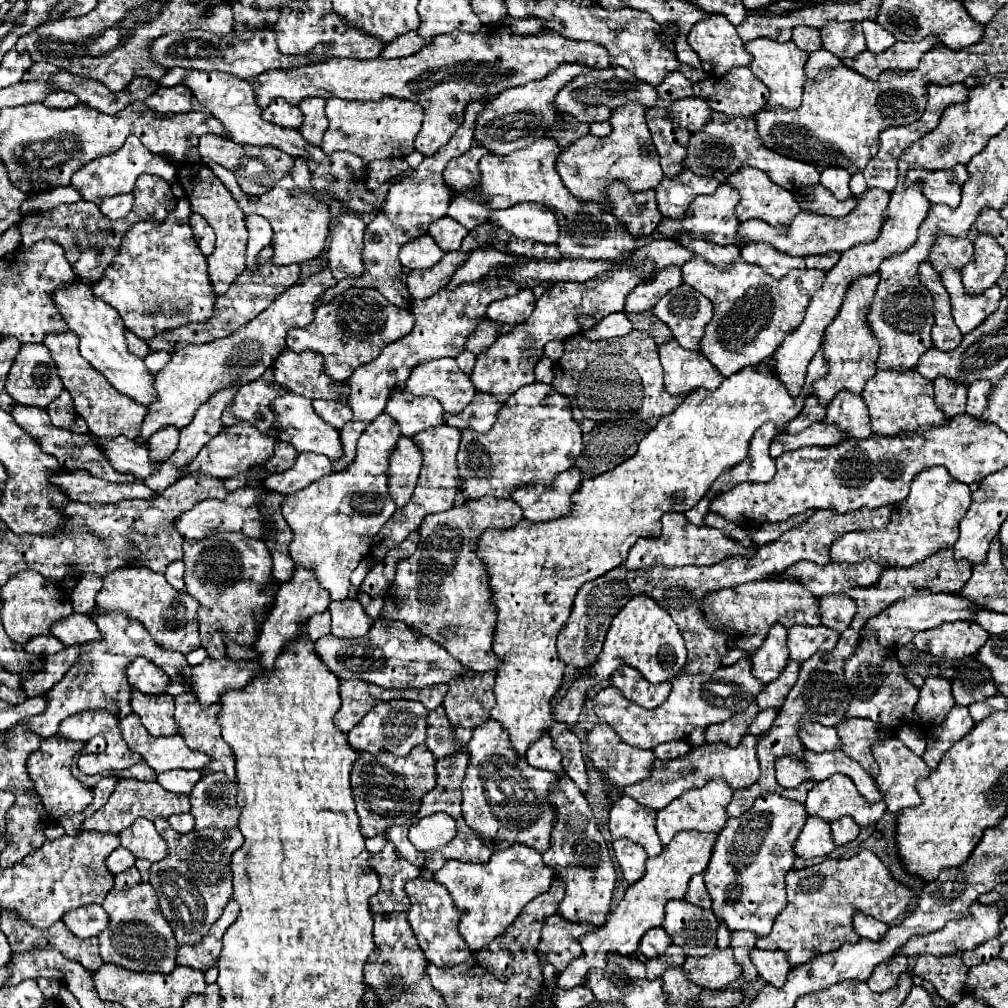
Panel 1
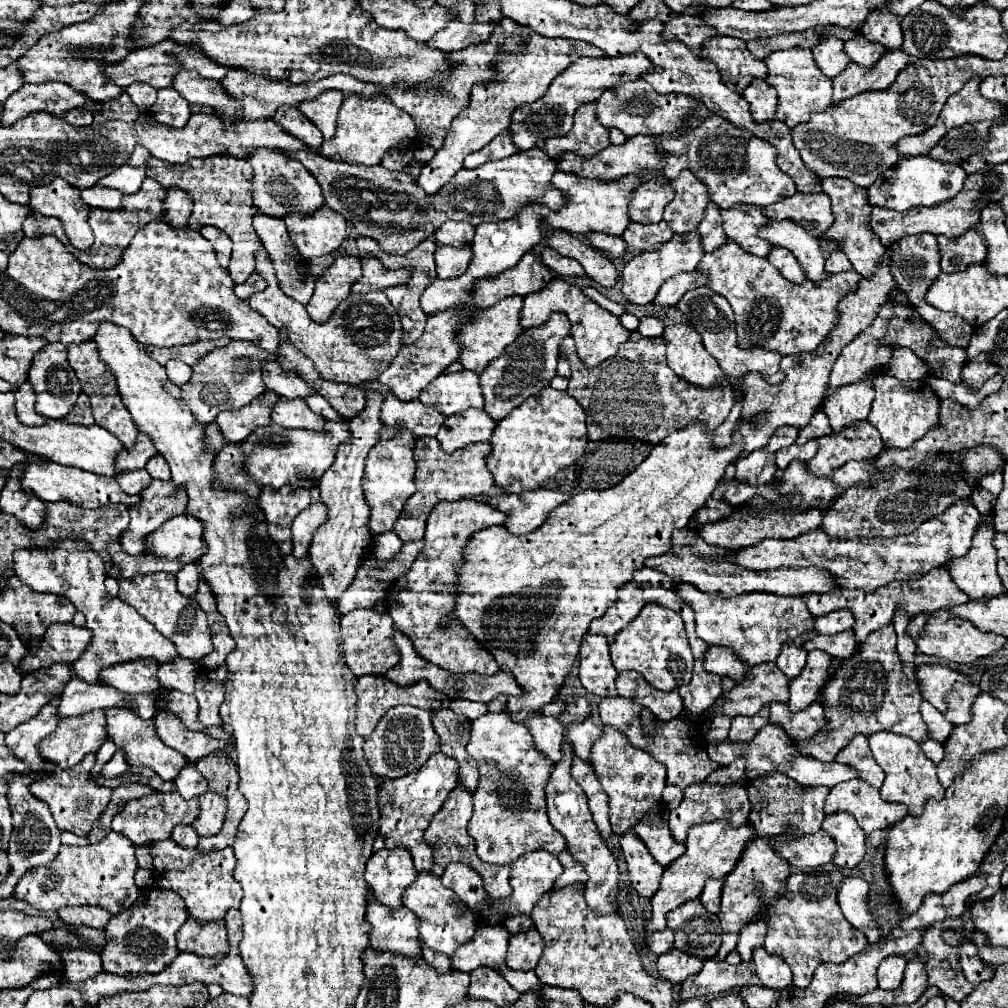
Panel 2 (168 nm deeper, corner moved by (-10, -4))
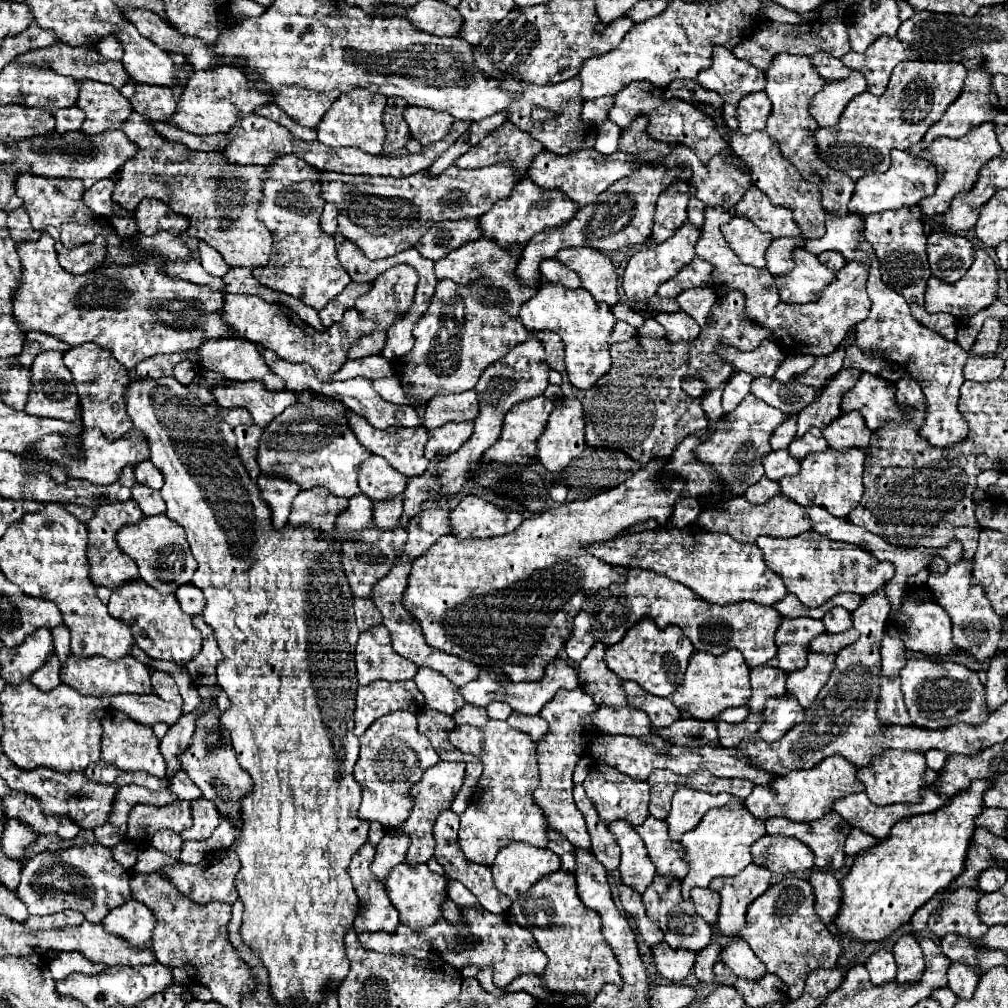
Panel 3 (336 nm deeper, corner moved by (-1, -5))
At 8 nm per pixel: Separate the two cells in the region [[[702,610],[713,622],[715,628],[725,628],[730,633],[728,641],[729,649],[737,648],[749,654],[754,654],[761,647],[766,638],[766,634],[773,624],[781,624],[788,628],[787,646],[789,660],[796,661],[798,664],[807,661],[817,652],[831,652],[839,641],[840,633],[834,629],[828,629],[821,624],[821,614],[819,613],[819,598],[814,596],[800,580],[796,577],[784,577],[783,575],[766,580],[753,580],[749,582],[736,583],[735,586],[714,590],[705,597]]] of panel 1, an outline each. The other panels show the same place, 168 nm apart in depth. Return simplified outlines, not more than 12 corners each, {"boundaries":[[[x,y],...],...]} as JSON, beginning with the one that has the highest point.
{"boundaries":[[[783,575],[714,590],[702,610],[757,652],[773,624],[821,625],[819,598]],[[824,625],[788,628],[789,660],[831,652],[840,633]]]}

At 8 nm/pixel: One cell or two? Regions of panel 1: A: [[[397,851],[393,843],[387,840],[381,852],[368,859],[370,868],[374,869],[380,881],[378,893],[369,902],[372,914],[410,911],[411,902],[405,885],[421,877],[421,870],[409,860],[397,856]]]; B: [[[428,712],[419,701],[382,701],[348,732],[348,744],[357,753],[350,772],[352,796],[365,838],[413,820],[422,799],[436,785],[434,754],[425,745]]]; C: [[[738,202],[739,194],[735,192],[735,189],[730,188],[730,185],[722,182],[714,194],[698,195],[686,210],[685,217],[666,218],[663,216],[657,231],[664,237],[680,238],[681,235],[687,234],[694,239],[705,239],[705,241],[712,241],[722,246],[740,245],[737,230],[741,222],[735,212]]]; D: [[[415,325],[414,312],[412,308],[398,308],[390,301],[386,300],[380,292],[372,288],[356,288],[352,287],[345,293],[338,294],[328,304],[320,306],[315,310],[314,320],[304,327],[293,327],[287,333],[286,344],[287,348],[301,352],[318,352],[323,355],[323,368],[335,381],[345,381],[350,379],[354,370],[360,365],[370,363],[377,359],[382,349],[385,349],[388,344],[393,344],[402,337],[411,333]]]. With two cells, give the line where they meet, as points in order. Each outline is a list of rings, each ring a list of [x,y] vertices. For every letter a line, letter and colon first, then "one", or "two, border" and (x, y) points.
A: one
B: two, border (424, 744), (417, 744), (405, 755), (395, 755), (384, 750), (377, 752), (356, 750)
C: one
D: one

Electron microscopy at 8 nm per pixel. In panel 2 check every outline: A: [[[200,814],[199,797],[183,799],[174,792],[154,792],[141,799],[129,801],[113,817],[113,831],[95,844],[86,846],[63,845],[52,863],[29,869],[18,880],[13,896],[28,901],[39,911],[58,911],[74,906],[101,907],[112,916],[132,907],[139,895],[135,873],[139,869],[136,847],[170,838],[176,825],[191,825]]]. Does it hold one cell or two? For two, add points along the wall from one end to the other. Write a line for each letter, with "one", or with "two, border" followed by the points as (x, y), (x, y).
A: two, border (113, 831), (119, 832), (136, 846)

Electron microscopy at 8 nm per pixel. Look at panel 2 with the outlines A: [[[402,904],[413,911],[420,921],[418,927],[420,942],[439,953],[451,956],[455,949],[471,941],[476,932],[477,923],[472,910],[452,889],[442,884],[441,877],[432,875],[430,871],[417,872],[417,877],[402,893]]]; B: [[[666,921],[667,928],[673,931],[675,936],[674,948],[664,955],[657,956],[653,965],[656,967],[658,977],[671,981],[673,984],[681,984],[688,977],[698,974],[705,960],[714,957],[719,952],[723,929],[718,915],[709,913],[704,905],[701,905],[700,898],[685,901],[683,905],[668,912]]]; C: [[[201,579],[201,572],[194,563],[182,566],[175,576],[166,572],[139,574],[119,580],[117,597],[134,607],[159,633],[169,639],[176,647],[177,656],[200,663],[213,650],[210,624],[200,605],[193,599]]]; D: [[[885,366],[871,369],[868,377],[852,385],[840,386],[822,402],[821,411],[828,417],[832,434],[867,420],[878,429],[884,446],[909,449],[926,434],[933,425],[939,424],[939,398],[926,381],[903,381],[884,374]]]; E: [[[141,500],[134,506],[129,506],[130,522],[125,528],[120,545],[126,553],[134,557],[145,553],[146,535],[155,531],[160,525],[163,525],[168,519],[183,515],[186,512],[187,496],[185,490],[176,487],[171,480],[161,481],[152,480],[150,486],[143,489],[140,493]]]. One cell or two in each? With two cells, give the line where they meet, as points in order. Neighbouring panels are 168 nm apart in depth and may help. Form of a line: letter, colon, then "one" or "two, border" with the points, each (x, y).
A: one
B: two, border (674, 948), (678, 948), (689, 955), (699, 956), (704, 960)
C: two, border (175, 576), (177, 590), (185, 596), (192, 598)
D: two, border (883, 374), (878, 374), (870, 382), (873, 398), (867, 419)
E: one

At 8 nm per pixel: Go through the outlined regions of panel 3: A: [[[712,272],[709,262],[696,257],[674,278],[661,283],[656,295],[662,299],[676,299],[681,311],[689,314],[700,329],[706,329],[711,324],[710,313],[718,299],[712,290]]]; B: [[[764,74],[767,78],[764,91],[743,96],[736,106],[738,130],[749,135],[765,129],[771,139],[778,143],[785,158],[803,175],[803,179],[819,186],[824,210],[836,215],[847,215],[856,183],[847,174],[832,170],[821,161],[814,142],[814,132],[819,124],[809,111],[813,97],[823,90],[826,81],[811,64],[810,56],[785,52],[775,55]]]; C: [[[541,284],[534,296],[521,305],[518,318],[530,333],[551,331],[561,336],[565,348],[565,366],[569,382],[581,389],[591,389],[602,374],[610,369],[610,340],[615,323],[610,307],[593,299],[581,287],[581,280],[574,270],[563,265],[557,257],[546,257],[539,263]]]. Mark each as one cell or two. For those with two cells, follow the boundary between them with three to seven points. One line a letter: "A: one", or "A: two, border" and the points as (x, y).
A: two, border (711, 288), (689, 288), (680, 293), (676, 298)
B: two, border (764, 91), (771, 105), (770, 113), (765, 121), (765, 128)
C: two, border (542, 280), (572, 288), (581, 287)

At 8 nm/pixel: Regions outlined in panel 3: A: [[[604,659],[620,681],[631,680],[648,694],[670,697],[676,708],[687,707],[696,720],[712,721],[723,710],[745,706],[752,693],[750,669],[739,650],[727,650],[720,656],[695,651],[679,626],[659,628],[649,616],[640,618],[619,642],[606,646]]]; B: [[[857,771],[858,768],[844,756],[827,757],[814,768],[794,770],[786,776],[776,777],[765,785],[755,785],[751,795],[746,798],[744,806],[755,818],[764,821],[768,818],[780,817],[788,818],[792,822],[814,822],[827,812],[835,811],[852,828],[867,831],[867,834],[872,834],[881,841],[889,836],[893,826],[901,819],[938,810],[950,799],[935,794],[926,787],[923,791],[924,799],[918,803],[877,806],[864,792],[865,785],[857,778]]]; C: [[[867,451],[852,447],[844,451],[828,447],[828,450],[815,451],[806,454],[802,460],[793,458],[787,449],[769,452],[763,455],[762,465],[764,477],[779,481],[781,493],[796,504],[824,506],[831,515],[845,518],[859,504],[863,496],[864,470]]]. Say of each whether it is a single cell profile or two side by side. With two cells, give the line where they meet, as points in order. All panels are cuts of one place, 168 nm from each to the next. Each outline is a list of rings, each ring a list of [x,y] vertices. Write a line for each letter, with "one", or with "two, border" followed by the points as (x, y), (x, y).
A: two, border (694, 650), (689, 656), (681, 684), (670, 697)
B: two, border (863, 792), (846, 793), (837, 797), (831, 803), (833, 810)
C: two, border (802, 460), (796, 473), (785, 475), (779, 481)

